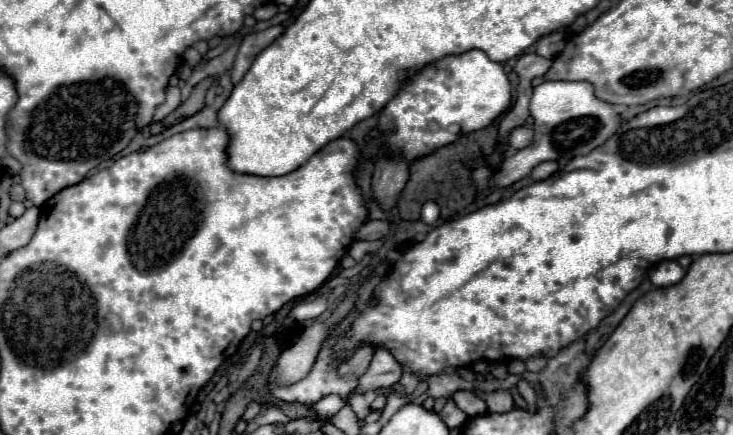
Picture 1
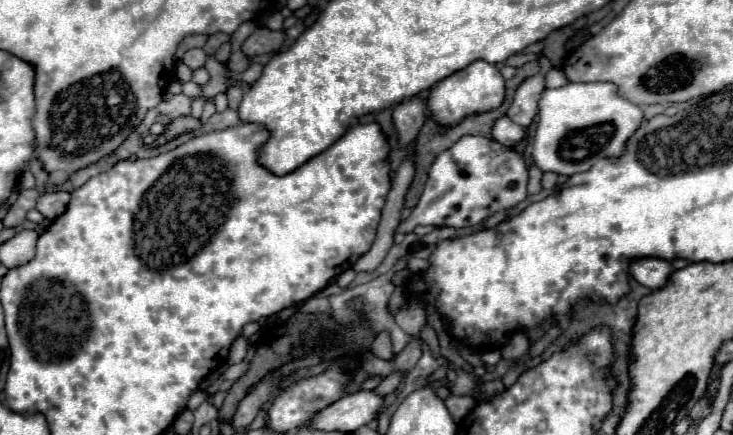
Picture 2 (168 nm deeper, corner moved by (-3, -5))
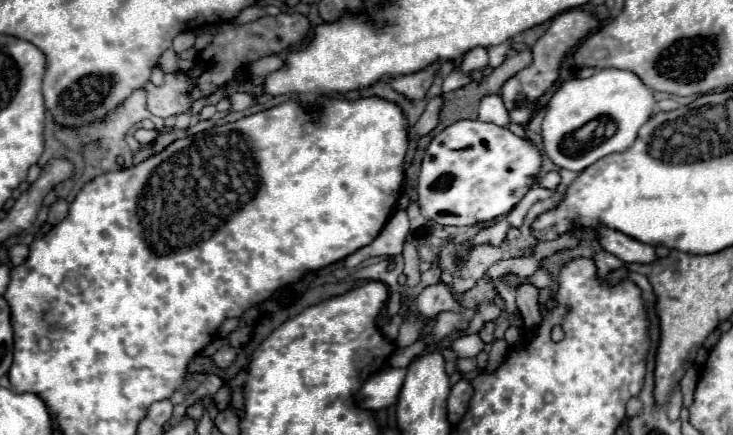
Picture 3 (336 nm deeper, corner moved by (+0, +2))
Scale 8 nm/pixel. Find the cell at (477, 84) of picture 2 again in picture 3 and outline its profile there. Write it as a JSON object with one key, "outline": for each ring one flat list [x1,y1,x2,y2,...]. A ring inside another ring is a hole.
{"outline":[[482,47,472,49,468,55,464,55,464,59,458,65,458,69,470,77,482,77,486,67,488,67,488,53]]}

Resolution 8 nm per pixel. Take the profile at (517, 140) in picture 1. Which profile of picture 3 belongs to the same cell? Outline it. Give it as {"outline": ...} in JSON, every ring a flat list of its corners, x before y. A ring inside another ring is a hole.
{"outline":[[488,95,480,101,480,117,478,119,500,125,500,127,508,127,512,123,508,117,508,111,504,109,500,95]]}

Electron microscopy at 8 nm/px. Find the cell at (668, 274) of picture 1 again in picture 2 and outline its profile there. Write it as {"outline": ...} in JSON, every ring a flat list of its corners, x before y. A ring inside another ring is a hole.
{"outline":[[635,258,635,260,631,260,629,272,631,272,631,276,639,284,657,290,657,288,661,288,667,282,667,278,673,272,673,268,671,268,671,264,667,260,659,260,659,258]]}

